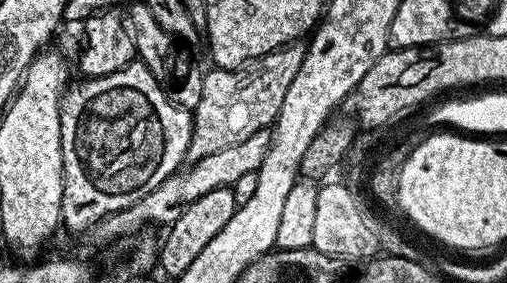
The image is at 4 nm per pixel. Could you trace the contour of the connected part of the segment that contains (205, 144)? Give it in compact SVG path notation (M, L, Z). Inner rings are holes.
M293 43L256 57L236 69L209 68L210 71L204 73L202 99L198 99L192 113L192 134L188 144L187 160L193 162L206 155L214 155L214 151L234 147L234 143L242 143L242 139L250 139L250 135L254 135L258 130L268 129L275 122L278 111L282 107L282 99L286 99L286 90L290 88L290 83L294 83L294 75L298 75L298 67L302 67L304 51L303 44Z

